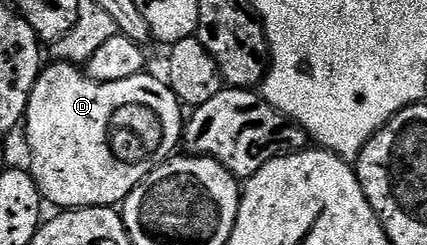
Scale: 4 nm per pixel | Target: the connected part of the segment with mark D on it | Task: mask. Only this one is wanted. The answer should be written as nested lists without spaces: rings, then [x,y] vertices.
[[[51,63],[45,64],[40,70],[38,79],[34,83],[34,91],[30,91],[30,99],[28,100],[28,110],[24,113],[24,122],[22,129],[28,132],[28,162],[27,168],[32,174],[34,183],[38,187],[41,198],[45,202],[48,201],[60,211],[69,209],[89,209],[90,207],[116,207],[123,203],[130,195],[130,191],[134,191],[134,187],[138,187],[138,183],[142,183],[142,179],[146,179],[146,175],[150,175],[150,171],[154,171],[162,162],[168,160],[177,152],[178,146],[182,141],[182,116],[180,110],[182,104],[176,97],[167,80],[159,81],[156,77],[151,77],[148,71],[134,75],[130,79],[122,79],[118,83],[98,83],[91,81],[87,72],[81,71],[77,66],[67,63]]]

